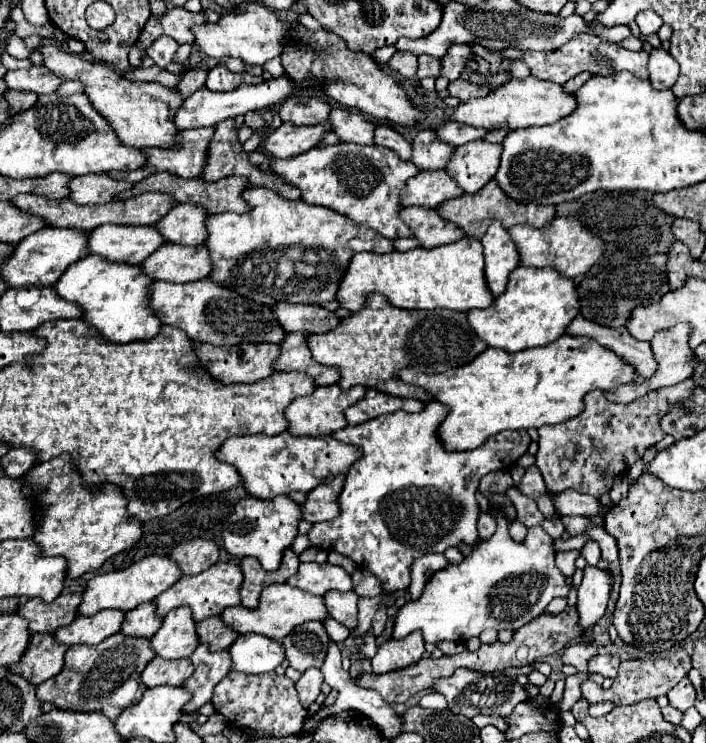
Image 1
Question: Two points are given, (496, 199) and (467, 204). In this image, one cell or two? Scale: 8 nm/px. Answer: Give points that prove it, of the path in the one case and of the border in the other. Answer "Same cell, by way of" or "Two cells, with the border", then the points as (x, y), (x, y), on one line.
Same cell, by way of (482, 204)

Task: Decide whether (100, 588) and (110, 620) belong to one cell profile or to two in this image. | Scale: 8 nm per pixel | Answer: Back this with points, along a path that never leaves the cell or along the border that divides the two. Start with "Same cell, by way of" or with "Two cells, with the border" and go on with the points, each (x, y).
Two cells, with the border (77, 615), (91, 617), (92, 615), (96, 615), (96, 613), (99, 613), (100, 611), (106, 609), (117, 609), (121, 612), (124, 612), (125, 614)

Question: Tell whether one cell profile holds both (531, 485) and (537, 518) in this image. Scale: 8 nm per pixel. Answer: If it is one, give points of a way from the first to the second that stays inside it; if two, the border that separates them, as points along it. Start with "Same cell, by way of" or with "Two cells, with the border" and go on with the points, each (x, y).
Two cells, with the border (508, 489), (510, 487), (518, 487), (524, 495), (536, 500)

